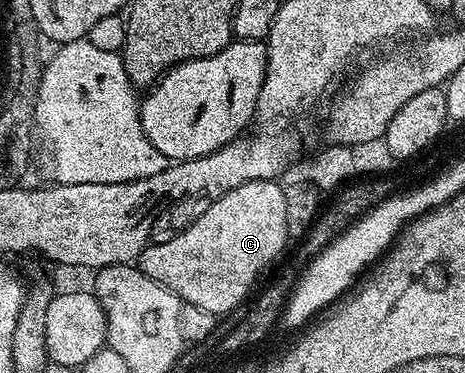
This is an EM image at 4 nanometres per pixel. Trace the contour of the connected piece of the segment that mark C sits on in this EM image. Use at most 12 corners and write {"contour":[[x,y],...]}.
{"contour":[[248,182],[142,251],[151,280],[216,316],[280,256],[287,200]]}

